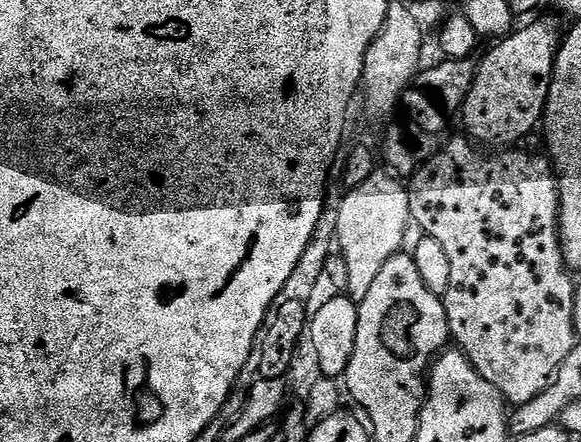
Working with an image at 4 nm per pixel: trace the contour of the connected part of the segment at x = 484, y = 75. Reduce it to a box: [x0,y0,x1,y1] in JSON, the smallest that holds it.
[461,17,563,149]

